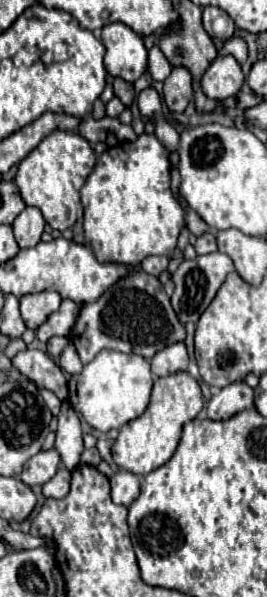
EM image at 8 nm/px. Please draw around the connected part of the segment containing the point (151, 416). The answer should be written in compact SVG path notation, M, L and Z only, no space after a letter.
M177 371L173 375L167 375L167 377L159 377L153 385L153 391L151 391L151 403L147 407L147 411L137 417L135 421L123 425L119 429L119 437L113 445L113 459L115 463L121 467L121 469L127 469L127 471L133 471L135 475L147 475L151 473L153 469L161 467L163 463L167 463L171 459L171 455L175 453L175 447L179 443L179 437L181 437L181 429L187 421L193 421L199 411L203 409L203 393L201 393L201 387L199 383L187 373L187 371Z

